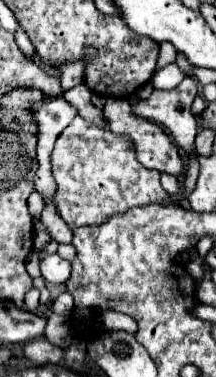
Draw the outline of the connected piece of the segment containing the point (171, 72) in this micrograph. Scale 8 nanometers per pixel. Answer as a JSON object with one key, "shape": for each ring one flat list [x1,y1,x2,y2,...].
{"shape":[[169,64,169,66,161,68,159,72,155,72,151,84,153,84,153,88,159,88,159,90,173,90,181,84,183,78,185,78,185,72,181,72,177,64]]}

